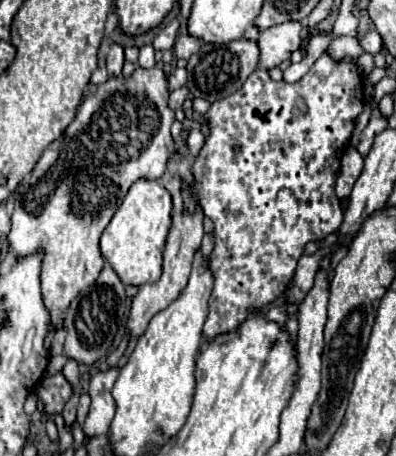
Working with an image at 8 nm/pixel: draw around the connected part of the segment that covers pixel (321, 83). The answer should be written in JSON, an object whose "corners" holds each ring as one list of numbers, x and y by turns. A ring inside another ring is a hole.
{"corners":[[324,53,296,83,276,83,264,69,256,69,234,95,214,101,204,113,210,135,192,165,192,173,200,183,202,211,214,221,214,249,210,253,214,289,210,295,210,313,204,323,208,341,236,329,250,309,272,303,292,281,304,245,308,241,320,241,340,227,344,211,334,193,334,183,356,117,362,111,364,87,356,63,350,57,336,61],[234,145,242,149,234,151]]}

